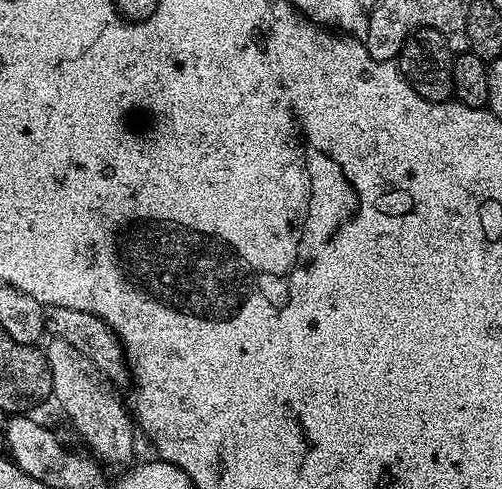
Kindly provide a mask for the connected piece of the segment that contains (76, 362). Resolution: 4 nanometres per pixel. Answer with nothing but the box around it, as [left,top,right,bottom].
[44,338,137,465]

